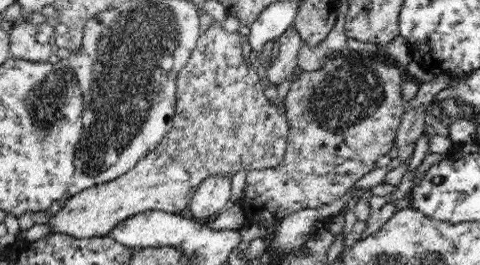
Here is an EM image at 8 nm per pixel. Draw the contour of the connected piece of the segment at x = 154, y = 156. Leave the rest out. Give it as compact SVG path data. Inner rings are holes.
M207 19L201 38L189 58L187 65L177 76L177 112L172 118L170 131L162 141L127 174L107 182L78 192L72 199L54 210L54 217L48 223L53 233L70 234L75 238L91 238L107 236L123 221L147 211L163 211L169 214L186 214L193 193L207 178L223 176L232 179L240 171L269 170L279 168L284 161L286 144L290 133L285 94L269 92L265 94L266 80L257 76L259 62L248 49L247 38L240 32L229 32L222 23ZM281 96L279 102L271 102Z

